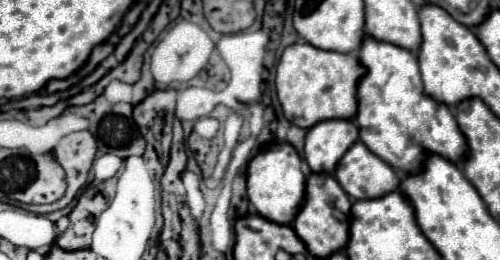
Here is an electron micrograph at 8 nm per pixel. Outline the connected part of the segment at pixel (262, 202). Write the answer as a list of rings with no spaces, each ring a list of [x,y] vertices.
[[[278,142],[278,146],[266,148],[258,152],[250,164],[248,164],[248,198],[254,204],[254,208],[260,212],[260,216],[290,224],[296,216],[296,210],[300,208],[300,198],[304,198],[304,174],[300,170],[300,156],[296,148],[288,142]]]

